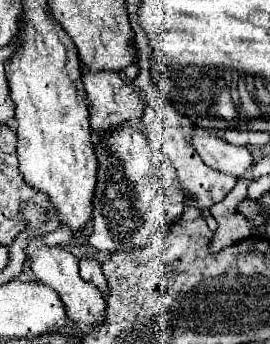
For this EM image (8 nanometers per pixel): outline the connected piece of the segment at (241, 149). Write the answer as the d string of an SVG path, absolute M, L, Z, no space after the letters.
M192 126L192 148L194 152L214 170L232 174L236 178L244 176L252 166L252 154L246 146L236 146L220 136L220 130Z

